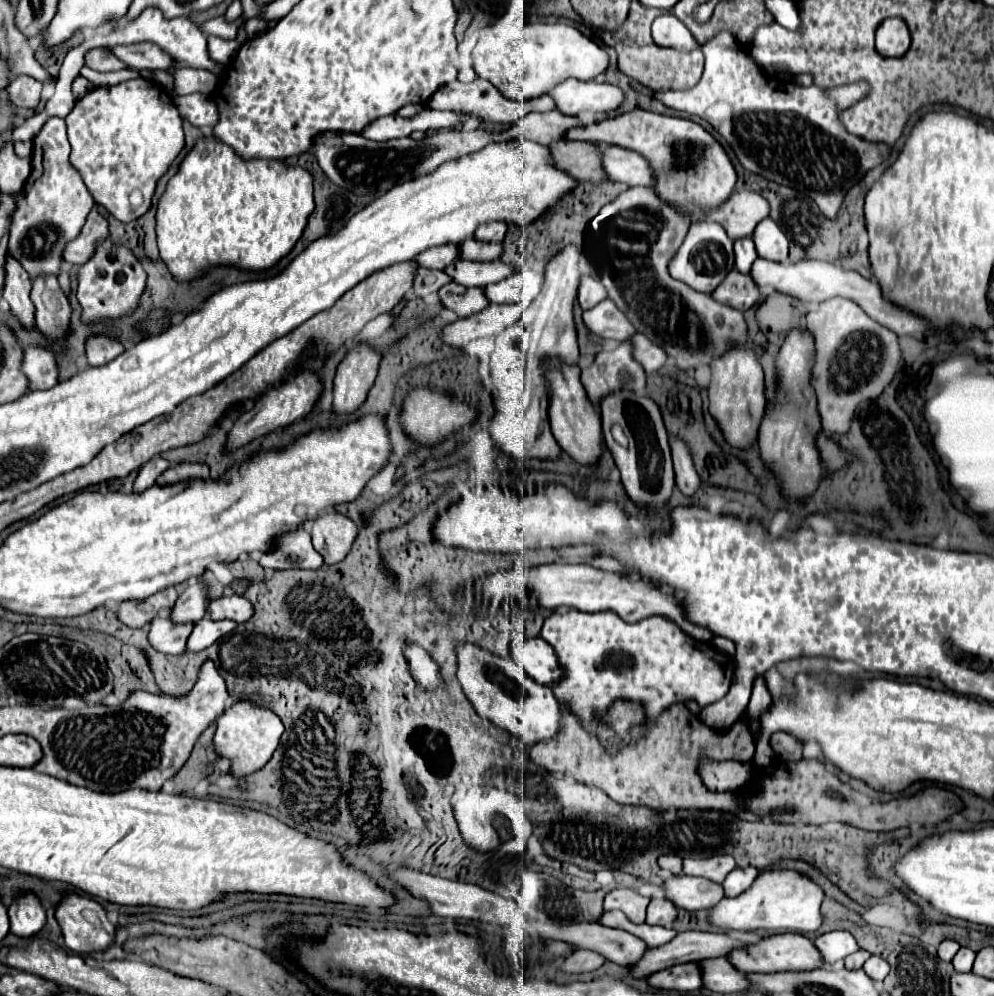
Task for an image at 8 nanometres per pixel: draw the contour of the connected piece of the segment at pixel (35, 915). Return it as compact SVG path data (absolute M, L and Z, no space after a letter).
M24 892L18 904L8 908L8 918L10 918L10 932L18 936L36 934L46 922L44 908L40 906L38 896L32 892Z

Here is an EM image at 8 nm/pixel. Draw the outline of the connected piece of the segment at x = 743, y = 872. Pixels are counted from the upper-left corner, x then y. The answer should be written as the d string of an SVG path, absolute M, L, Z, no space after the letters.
M734 868L722 882L724 894L728 898L732 898L732 896L746 892L754 884L758 874L760 874L760 870L756 870L756 868Z

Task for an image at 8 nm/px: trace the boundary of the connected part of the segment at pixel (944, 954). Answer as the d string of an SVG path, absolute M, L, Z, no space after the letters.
M944 940L944 942L938 946L938 958L944 960L944 962L950 962L958 950L960 950L960 946L958 946L954 940Z

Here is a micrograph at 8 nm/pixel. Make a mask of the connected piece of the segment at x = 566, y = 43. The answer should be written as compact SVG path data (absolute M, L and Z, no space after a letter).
M562 22L526 24L520 30L518 26L514 28L496 24L496 28L490 26L484 30L486 32L472 52L474 70L480 78L490 80L506 98L512 100L530 100L534 96L546 94L554 84L566 78L594 80L596 76L604 74L608 66L608 54L594 40L586 38L578 28Z

